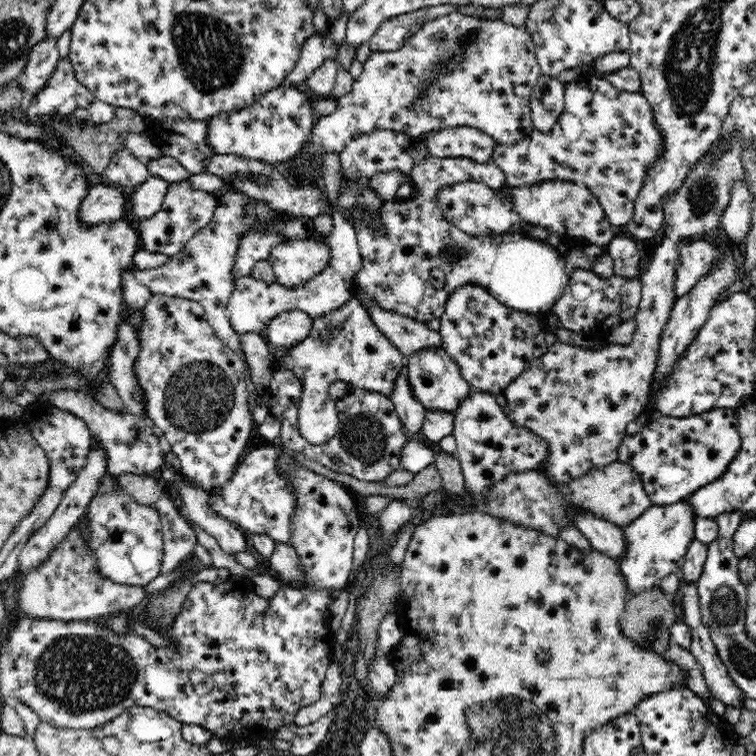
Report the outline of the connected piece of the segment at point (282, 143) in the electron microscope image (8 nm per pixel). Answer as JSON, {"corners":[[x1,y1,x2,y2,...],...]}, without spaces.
{"corners":[[282,86,272,92,266,92,260,100,254,102,252,108,228,114,224,112,210,118,210,122,206,122,208,124,206,142,214,156,234,154,250,160,262,160,270,166,280,166,308,148,316,122,318,116,314,112,310,96,306,94,306,88]]}

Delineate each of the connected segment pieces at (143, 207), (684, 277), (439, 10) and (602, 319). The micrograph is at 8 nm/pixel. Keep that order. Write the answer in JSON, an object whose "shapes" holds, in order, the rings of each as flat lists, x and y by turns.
{"shapes":[[[152,176,140,188,136,188,132,196,128,196,130,214,134,218,134,224,142,224,144,220,150,220,154,214,162,210,168,186,170,186,168,182]],[[690,240,688,244,680,246,680,264,676,270,676,282,674,282,674,294,676,298,682,298,690,294,690,290,698,284,700,278,704,278,718,260,720,250,712,242,704,240]],[[430,6,426,10,416,10,404,16,396,16,386,20,378,32,370,38,370,48,378,52,396,52,400,50,410,36,414,36,426,22,432,22,438,16,446,16,456,12,458,6]],[[576,270,568,280,562,298,554,304,550,314,556,316,558,320,556,324,560,328,568,328,600,344,606,342,606,336,612,328,636,316,640,300,642,300,642,282,638,278,624,280,614,276,610,280,602,280,594,274,594,270]]]}

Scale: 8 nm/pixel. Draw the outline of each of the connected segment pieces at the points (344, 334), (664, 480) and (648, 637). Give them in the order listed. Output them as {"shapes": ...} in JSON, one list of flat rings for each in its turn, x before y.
{"shapes":[[[356,296,338,310,314,320,314,330,298,346,290,348,284,358,276,358,276,368,292,370,300,380,300,414,298,432,314,446,332,440,340,428,340,414,332,400,330,386,334,382,348,382,360,390,368,390,382,396,394,394,394,384,404,370,408,370,408,358,378,330,368,310,356,300]],[[718,408,690,418,656,416,640,434,626,436,620,444,620,462,632,466,644,482,644,490,654,506,670,506,686,500,698,488,718,480,740,456,740,412]],[[656,588,644,590,638,596,628,598,624,614,618,618,620,630,626,638,630,638,632,642,636,642,636,646,644,648,644,650,652,650,654,654,664,656,664,652,670,648,672,644,672,636,670,636,670,628,680,620,680,614,676,610,676,602,672,602,664,592]]]}

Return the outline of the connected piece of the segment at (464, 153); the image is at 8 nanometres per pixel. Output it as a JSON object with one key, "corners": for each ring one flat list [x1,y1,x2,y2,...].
{"corners":[[460,126,448,128,442,132,434,132,428,138,422,138,424,146,430,150,432,156,438,158,472,158,478,164,494,164,494,148,498,142,484,134,482,130]]}

